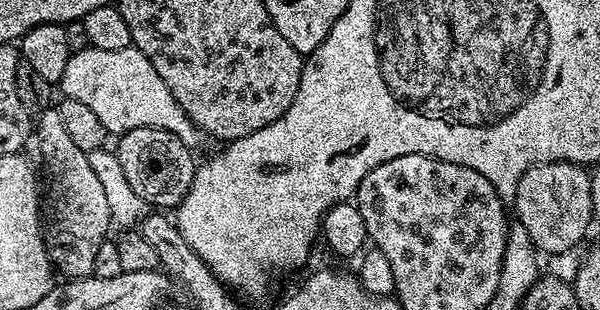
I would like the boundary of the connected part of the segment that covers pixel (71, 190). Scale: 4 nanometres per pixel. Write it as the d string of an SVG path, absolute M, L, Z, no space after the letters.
M57 107L45 108L36 116L36 136L42 141L38 148L42 151L42 164L46 167L46 176L50 179L50 213L44 216L44 239L46 253L50 255L50 263L66 278L89 276L96 266L96 250L100 250L102 243L108 239L109 228L112 228L108 198L104 195L102 183L96 178L92 170L92 162L88 162L87 152L80 150L72 138L68 138L64 130L64 121L61 120Z

